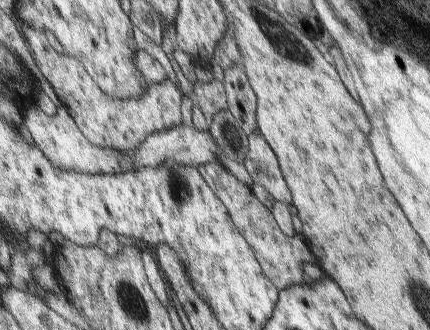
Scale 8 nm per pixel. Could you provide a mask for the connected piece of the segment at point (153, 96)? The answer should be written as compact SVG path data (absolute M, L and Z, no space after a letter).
M21 21L21 27L38 67L56 89L63 101L62 105L70 110L80 129L92 143L100 147L130 151L144 143L148 135L183 124L182 93L169 78L164 83L150 84L148 93L142 95L142 99L110 97L77 57L60 52L52 45L47 32L32 27L26 21Z

